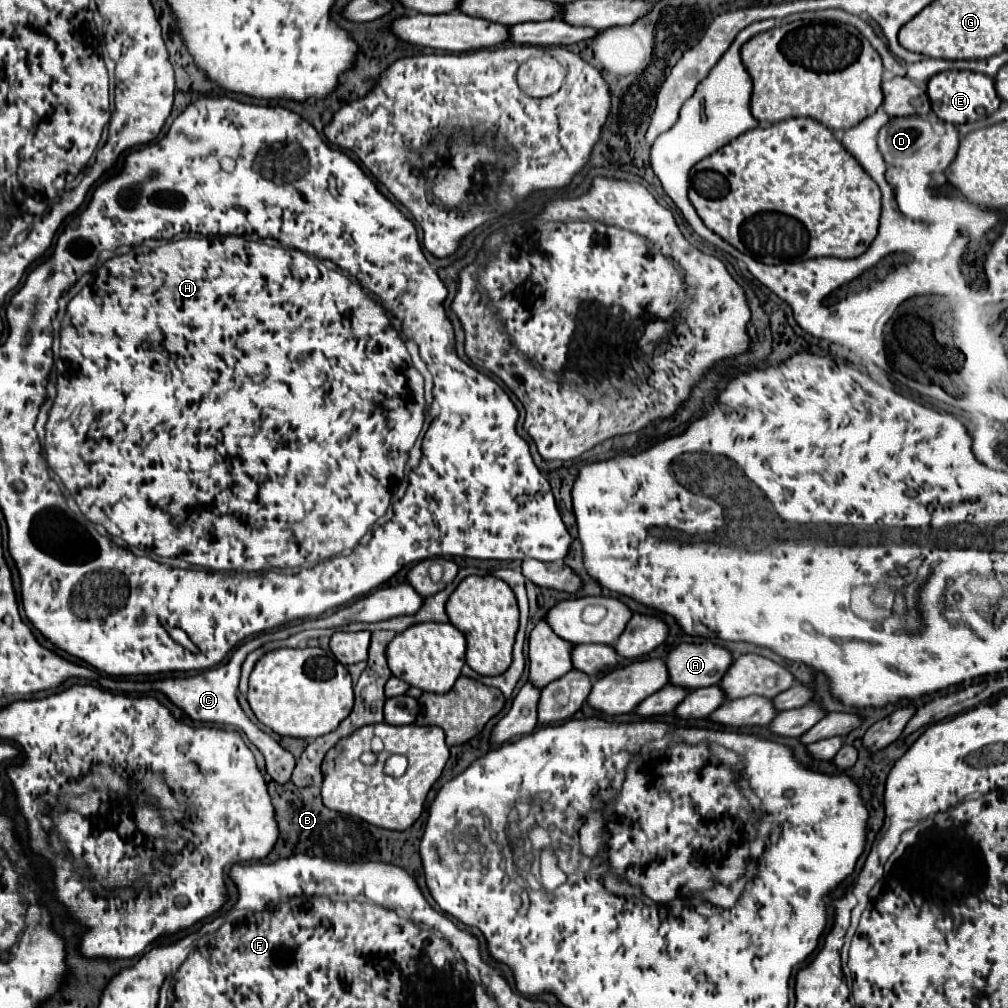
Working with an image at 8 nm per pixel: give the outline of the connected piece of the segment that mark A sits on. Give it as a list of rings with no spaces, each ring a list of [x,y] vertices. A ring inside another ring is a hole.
[[[682,643],[666,657],[668,685],[694,691],[718,685],[732,663],[730,651],[714,643]]]

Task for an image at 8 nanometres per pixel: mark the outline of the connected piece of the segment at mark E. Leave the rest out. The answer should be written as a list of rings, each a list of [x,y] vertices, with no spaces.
[[[948,71],[938,73],[928,81],[928,97],[932,103],[932,111],[948,123],[972,123],[982,117],[988,117],[988,91],[994,89],[994,79],[984,77],[982,73],[968,73],[968,71]]]

